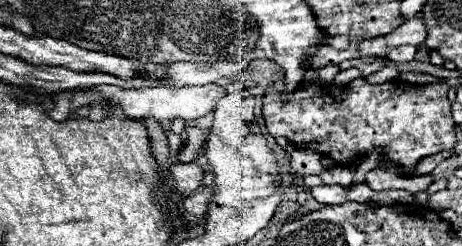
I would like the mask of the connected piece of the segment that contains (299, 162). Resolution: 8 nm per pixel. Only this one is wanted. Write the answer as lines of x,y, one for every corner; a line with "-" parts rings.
294,149
290,159
290,175
292,177
306,177
306,175
320,175
324,177
326,169
320,163
320,155
312,153
310,149

